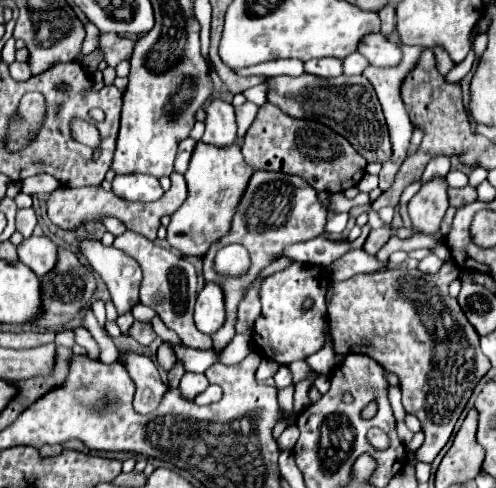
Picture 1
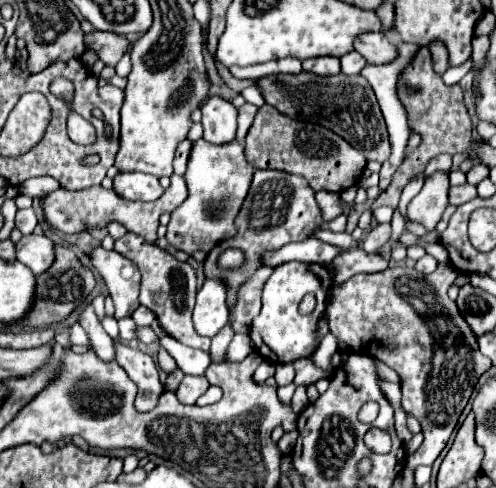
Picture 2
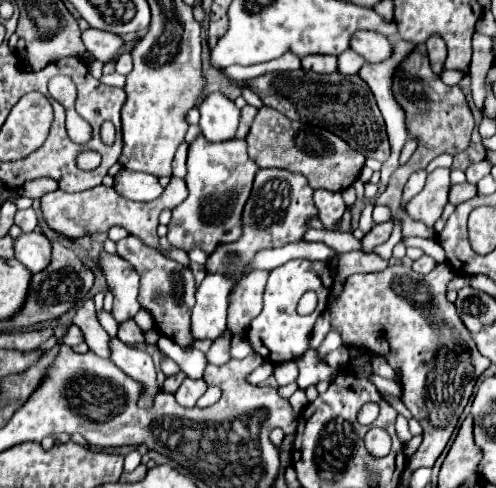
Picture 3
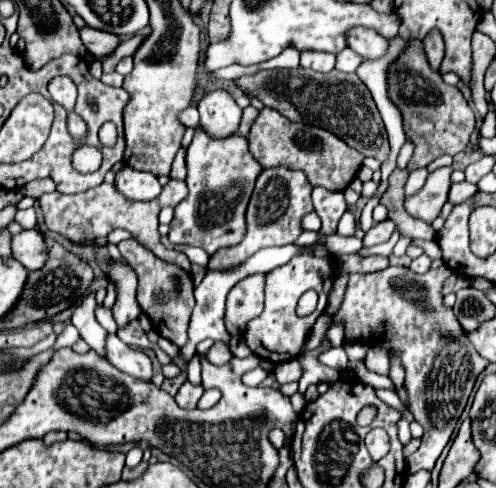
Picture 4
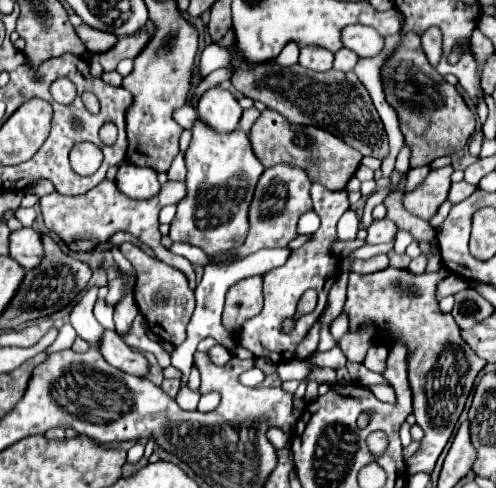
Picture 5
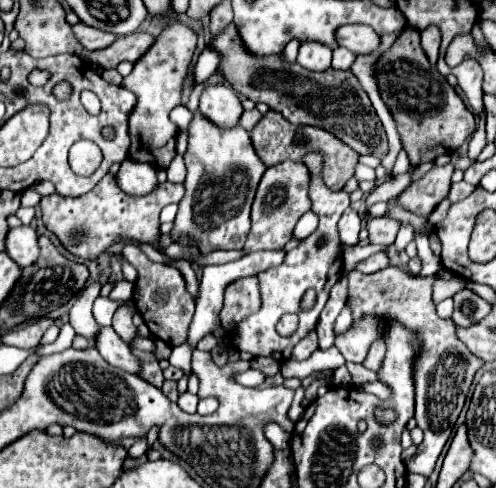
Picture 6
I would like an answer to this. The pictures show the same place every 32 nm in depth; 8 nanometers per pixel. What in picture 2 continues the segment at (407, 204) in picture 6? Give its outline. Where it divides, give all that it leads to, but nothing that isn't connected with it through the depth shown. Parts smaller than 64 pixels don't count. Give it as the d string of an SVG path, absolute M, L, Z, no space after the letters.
M434 172L428 176L420 194L408 204L408 218L424 224L432 232L448 206L448 188L448 172Z

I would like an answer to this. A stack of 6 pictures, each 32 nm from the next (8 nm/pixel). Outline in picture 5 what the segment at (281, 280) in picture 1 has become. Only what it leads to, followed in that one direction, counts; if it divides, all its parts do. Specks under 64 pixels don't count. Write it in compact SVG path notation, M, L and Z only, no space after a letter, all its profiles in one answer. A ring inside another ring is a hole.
M314 182L310 188L310 198L314 202L314 212L318 212L320 216L320 228L314 232L314 236L310 238L310 242L306 242L304 246L296 248L294 252L290 252L290 258L286 260L284 266L274 268L270 272L266 272L262 276L262 292L264 292L264 308L258 316L252 316L244 322L242 330L240 330L240 346L250 350L256 358L258 356L266 356L272 358L274 362L286 362L292 358L292 352L296 350L296 344L308 334L308 330L312 328L312 324L318 320L318 314L322 314L326 300L328 300L328 292L332 288L332 284L338 278L340 272L340 258L332 252L332 244L336 242L336 224L340 220L340 216L348 210L350 202L348 202L348 194L344 190L340 192L332 192L328 188L324 188L322 184ZM314 288L318 292L318 304L310 314L304 314L298 318L296 328L288 334L280 332L280 322L288 316L294 316L296 306L300 296L308 290Z

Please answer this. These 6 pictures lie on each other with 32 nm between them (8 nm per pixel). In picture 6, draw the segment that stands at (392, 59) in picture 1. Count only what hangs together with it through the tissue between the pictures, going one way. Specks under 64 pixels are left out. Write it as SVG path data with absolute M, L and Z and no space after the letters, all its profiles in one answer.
M344 24L336 30L336 42L354 54L370 54L378 50L380 36L364 24Z

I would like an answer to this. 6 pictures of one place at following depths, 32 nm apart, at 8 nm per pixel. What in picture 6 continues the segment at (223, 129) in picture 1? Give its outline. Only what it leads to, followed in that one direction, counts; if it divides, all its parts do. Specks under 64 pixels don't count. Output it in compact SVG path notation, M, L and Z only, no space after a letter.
M218 82L202 90L200 112L204 112L204 116L208 116L214 124L220 124L222 128L232 128L238 124L244 108L238 94L230 86Z

